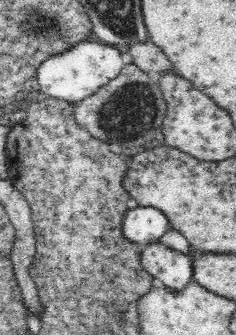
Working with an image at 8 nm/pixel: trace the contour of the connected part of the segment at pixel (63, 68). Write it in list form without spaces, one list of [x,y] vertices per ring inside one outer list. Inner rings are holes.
[[[82,40],[74,43],[74,47],[68,47],[68,51],[60,51],[44,59],[44,63],[40,63],[37,69],[37,80],[42,93],[49,95],[50,99],[74,104],[110,83],[123,70],[127,61],[127,57],[119,48],[97,41]]]

